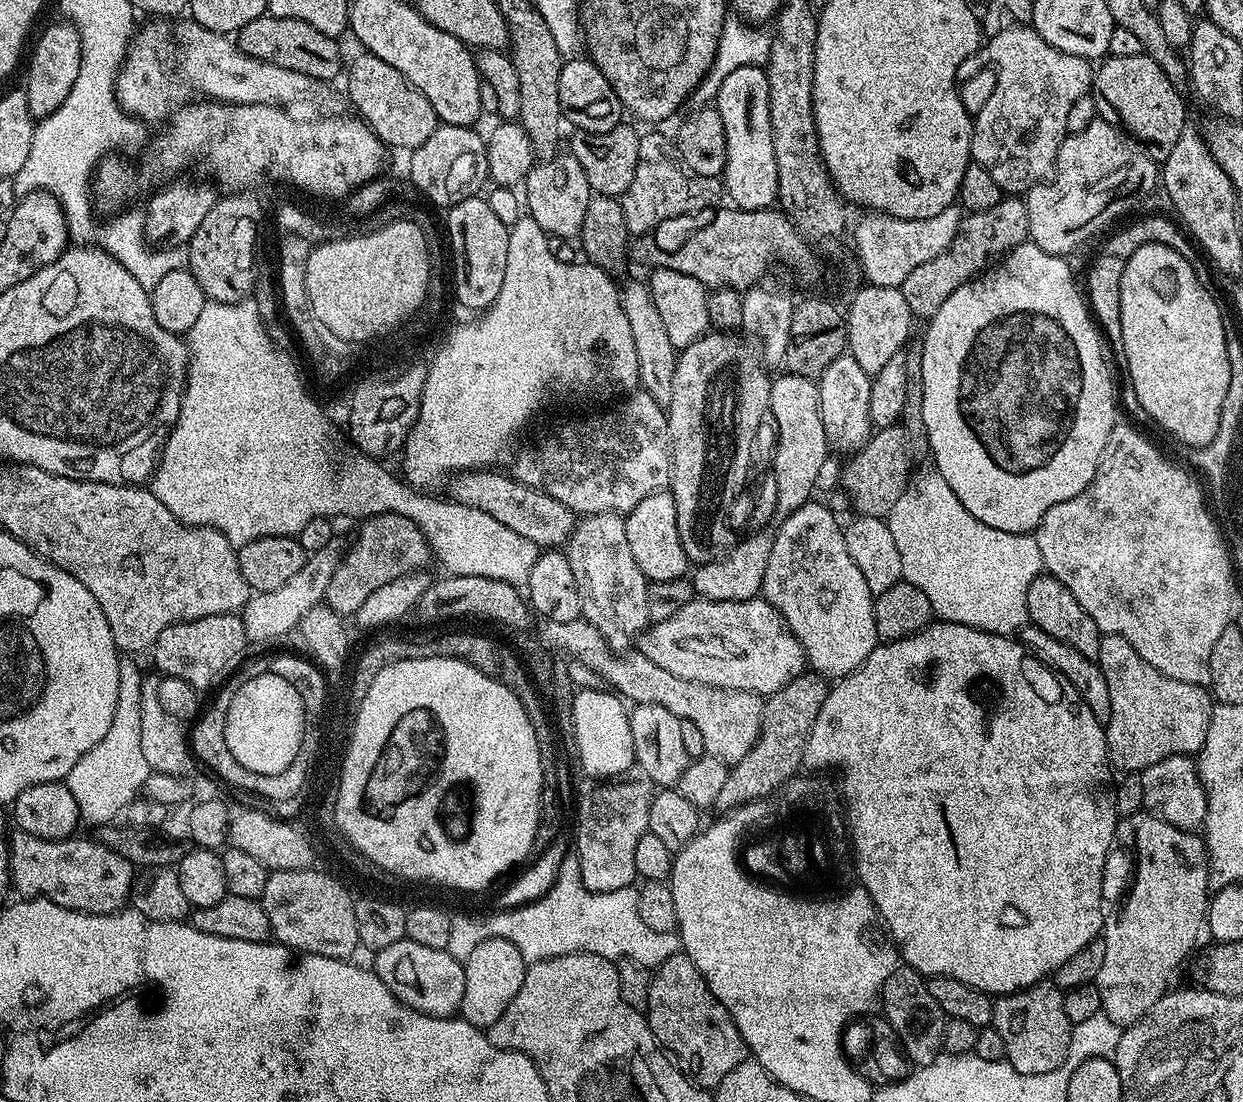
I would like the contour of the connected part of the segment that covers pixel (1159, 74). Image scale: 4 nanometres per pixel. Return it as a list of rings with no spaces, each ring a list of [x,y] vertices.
[[[1145,54],[1134,58],[1108,56],[1099,67],[1094,72],[1094,92],[1103,103],[1105,100],[1116,111],[1115,119],[1135,139],[1153,149],[1175,149],[1172,147],[1184,132],[1184,100],[1180,97],[1181,89],[1170,82],[1162,66]]]

